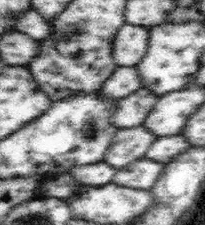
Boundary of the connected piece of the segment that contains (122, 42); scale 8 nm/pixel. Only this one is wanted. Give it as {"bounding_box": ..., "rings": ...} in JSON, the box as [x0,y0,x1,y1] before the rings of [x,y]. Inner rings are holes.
{"bounding_box":[113,23,149,66],"rings":[[[125,23],[117,32],[113,57],[117,66],[135,66],[143,60],[149,48],[148,26]]]}

